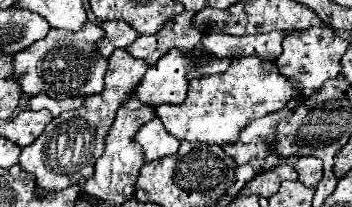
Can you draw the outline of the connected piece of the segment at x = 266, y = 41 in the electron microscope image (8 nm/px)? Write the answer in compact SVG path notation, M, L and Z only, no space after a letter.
M269 32L257 36L229 36L229 34L205 34L201 44L217 58L235 56L259 56L265 60L277 60L281 54L281 42L285 32Z

